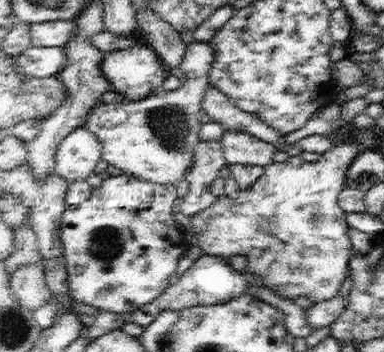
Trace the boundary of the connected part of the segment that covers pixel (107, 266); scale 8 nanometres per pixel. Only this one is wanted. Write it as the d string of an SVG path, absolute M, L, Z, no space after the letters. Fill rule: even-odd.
M125 173L107 177L94 189L89 201L70 206L60 231L65 245L64 257L70 274L72 299L101 311L133 315L135 311L161 298L172 287L172 278L179 269L179 263L192 247L175 221L180 203L179 195L179 189L174 184L157 184Z

